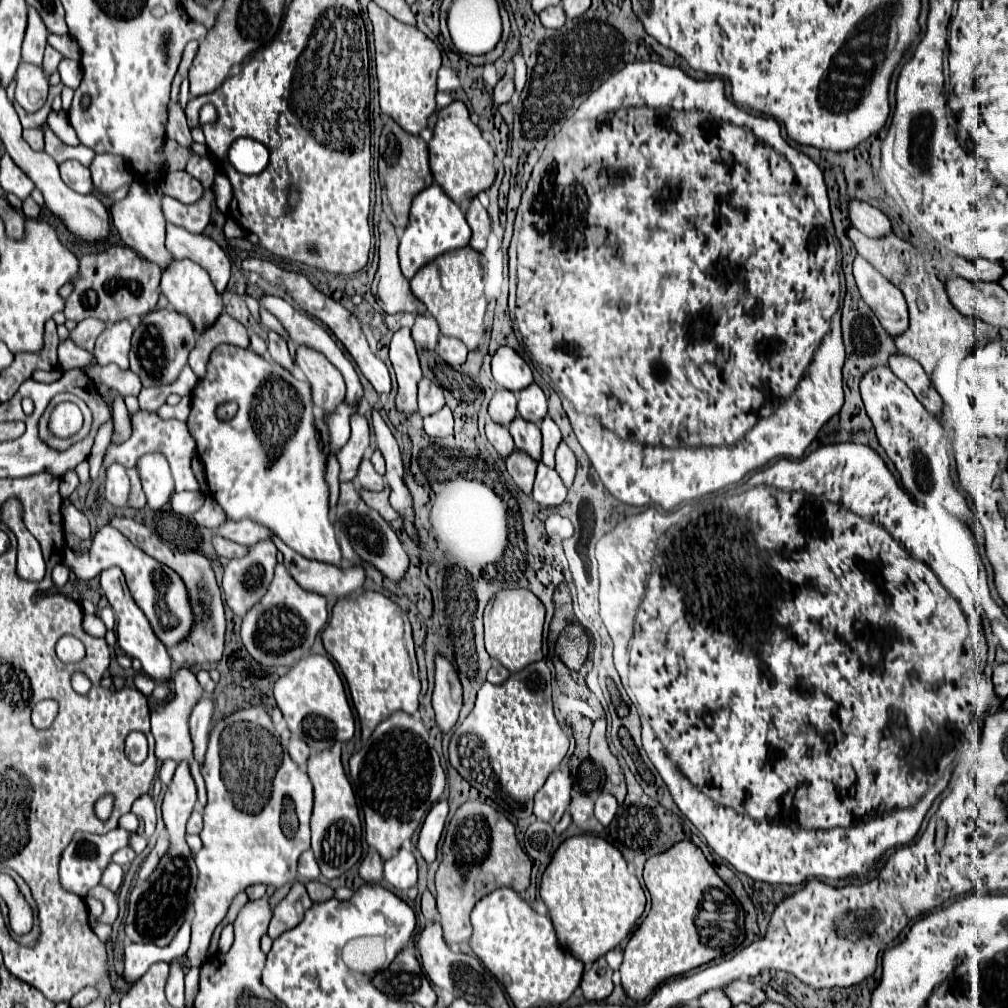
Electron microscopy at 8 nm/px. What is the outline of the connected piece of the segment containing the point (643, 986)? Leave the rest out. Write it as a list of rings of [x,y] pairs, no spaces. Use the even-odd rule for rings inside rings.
[[[680,841],[668,851],[650,857],[644,867],[644,883],[652,895],[652,909],[630,937],[620,965],[622,987],[634,1001],[644,1001],[662,981],[724,955],[722,949],[700,943],[694,919],[700,913],[700,901],[708,889],[720,889],[730,895],[728,885],[716,875],[704,853],[692,841]]]

